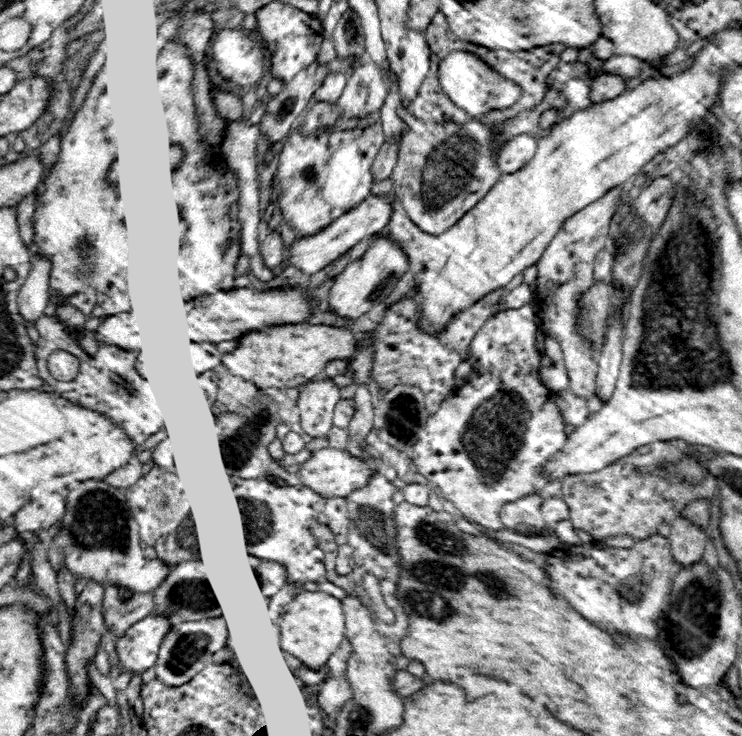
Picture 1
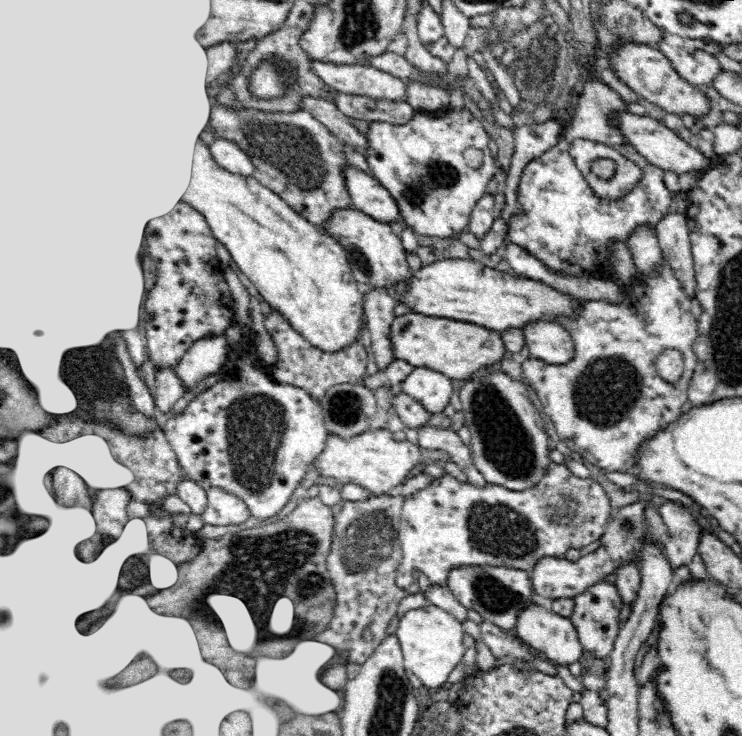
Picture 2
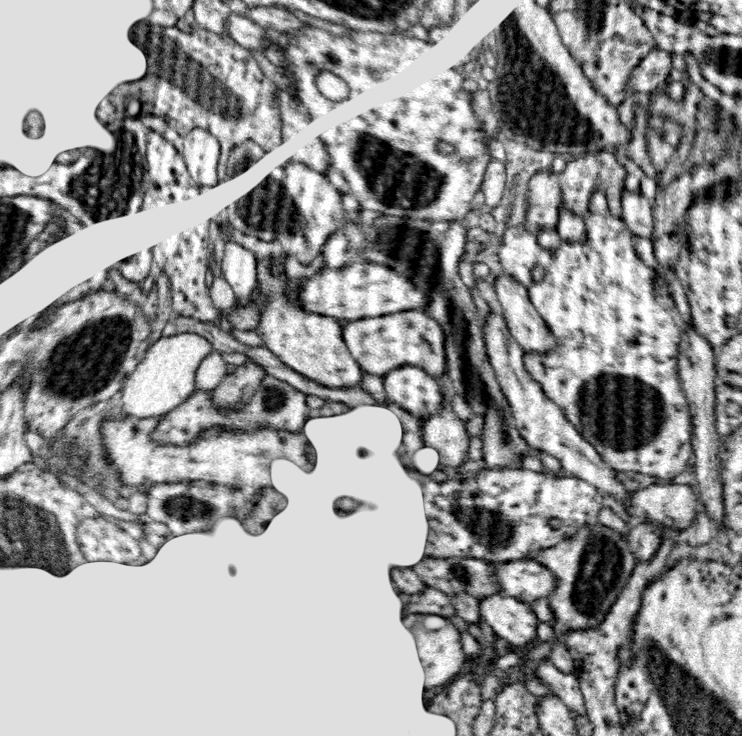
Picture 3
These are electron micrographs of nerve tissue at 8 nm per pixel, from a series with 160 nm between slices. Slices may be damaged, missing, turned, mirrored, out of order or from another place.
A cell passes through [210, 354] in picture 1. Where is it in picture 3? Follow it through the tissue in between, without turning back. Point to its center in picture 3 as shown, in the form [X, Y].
[530, 333]

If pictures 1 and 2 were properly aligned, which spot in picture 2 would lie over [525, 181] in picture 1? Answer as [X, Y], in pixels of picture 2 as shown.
[235, 184]

